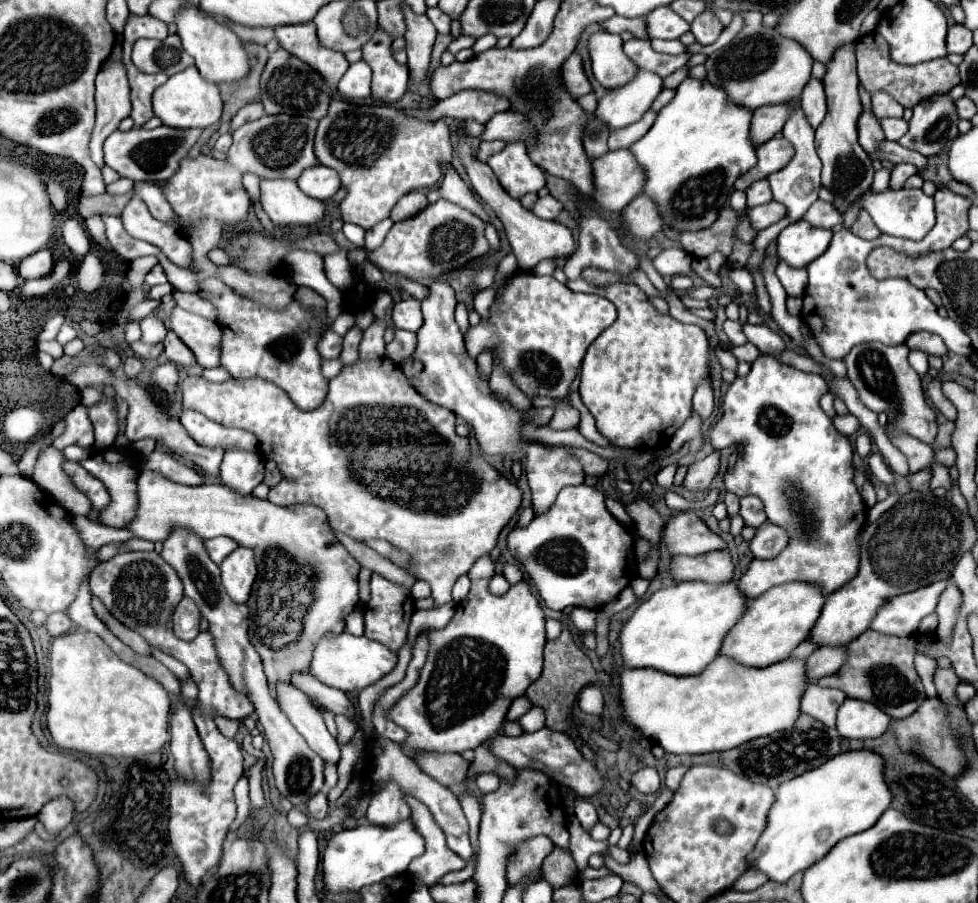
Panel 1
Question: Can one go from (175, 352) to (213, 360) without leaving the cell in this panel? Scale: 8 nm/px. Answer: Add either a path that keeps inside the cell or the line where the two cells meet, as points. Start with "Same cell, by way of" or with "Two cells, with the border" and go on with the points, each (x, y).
Two cells, with the border (168, 328), (173, 330), (180, 337), (180, 340), (190, 348), (196, 357), (197, 363)

